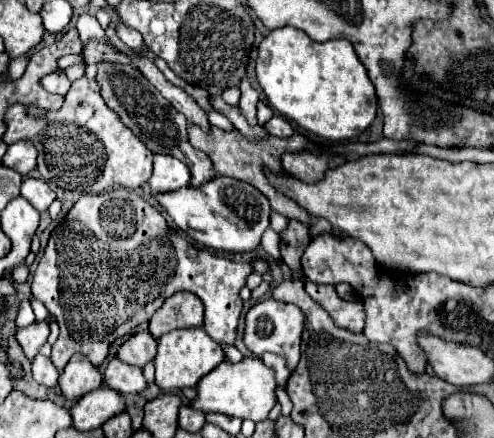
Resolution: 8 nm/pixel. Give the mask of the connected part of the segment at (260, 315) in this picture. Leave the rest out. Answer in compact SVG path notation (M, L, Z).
M272 298L260 300L246 312L246 328L244 328L244 344L254 356L262 356L264 352L272 352L286 358L286 368L290 372L296 370L300 360L300 334L304 330L304 314L294 304L278 302Z

